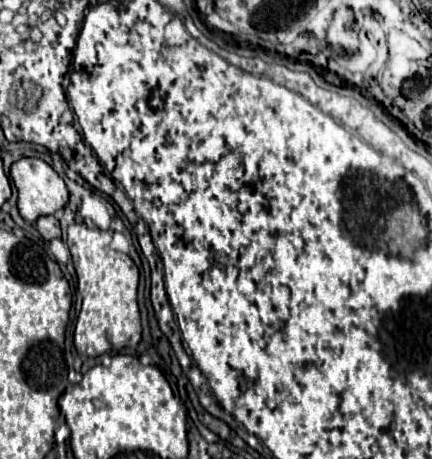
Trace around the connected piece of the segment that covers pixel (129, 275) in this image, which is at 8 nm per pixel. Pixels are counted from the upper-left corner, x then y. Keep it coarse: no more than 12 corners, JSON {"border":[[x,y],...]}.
{"border":[[73,223],[81,355],[141,341],[139,269],[111,231]]}

